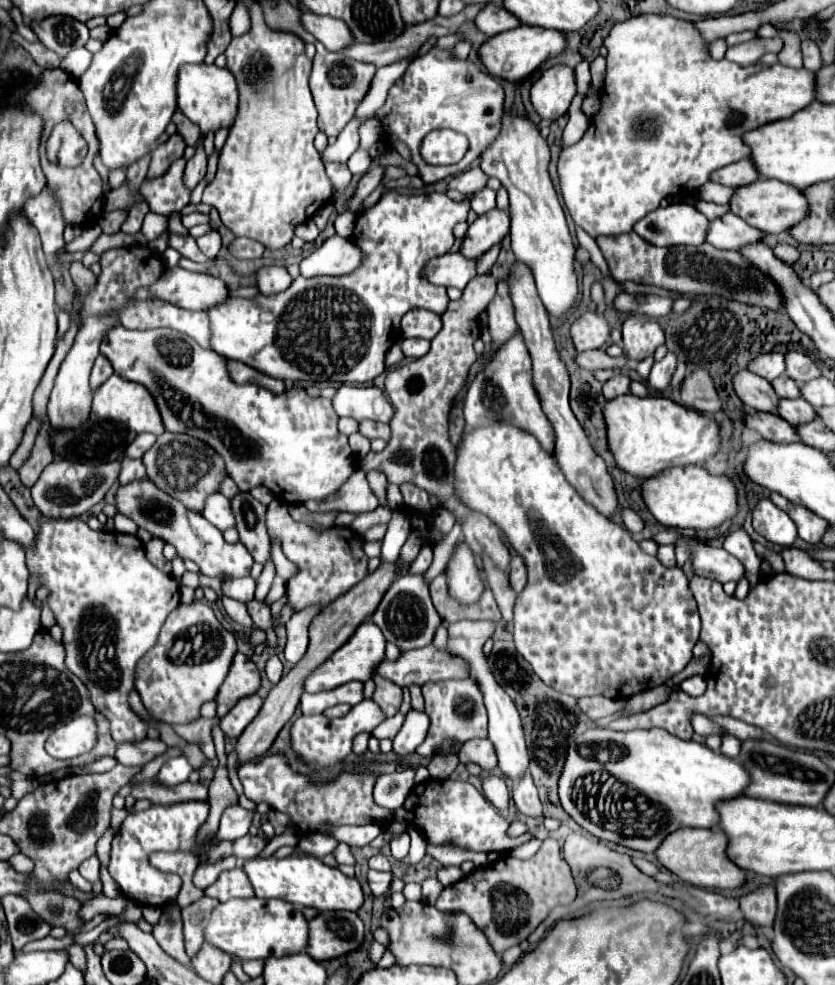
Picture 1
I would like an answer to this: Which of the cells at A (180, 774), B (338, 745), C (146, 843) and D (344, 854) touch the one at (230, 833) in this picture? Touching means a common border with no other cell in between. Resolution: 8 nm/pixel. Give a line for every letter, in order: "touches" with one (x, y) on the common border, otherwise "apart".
A: apart
B: apart
C: touches (230, 840)
D: apart

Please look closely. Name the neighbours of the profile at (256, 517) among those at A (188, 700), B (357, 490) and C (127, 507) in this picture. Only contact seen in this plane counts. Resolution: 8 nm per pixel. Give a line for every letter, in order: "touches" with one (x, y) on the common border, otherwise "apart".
A: apart
B: apart
C: touches (247, 549)

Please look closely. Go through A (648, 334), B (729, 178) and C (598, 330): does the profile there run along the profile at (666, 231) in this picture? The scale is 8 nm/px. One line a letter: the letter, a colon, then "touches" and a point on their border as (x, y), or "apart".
A: apart
B: apart
C: apart

